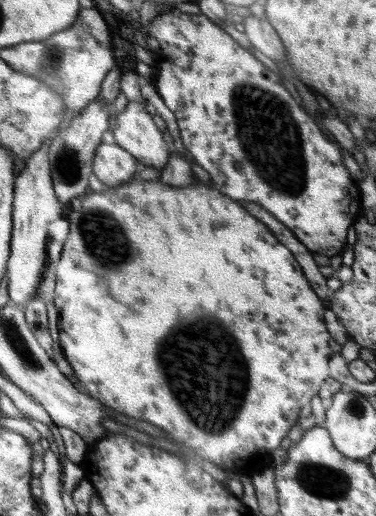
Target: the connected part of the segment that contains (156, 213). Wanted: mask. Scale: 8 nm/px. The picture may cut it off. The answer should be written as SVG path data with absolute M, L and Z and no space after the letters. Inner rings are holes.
M130 180L124 185L108 186L100 193L89 190L83 196L80 209L66 218L69 221L69 234L55 267L54 305L58 312L61 349L74 376L94 399L98 398L110 409L140 421L146 419L152 425L156 423L172 439L182 439L184 447L192 449L190 452L194 453L193 457L208 459L223 470L243 467L250 473L254 466L261 464L261 457L280 446L280 441L296 425L301 409L320 391L329 376L328 362L333 359L330 347L332 338L324 320L326 304L316 297L294 254L276 241L267 225L244 211L241 203L228 199L220 191L206 185L170 187L160 181ZM118 285L124 289L116 297L114 291Z

